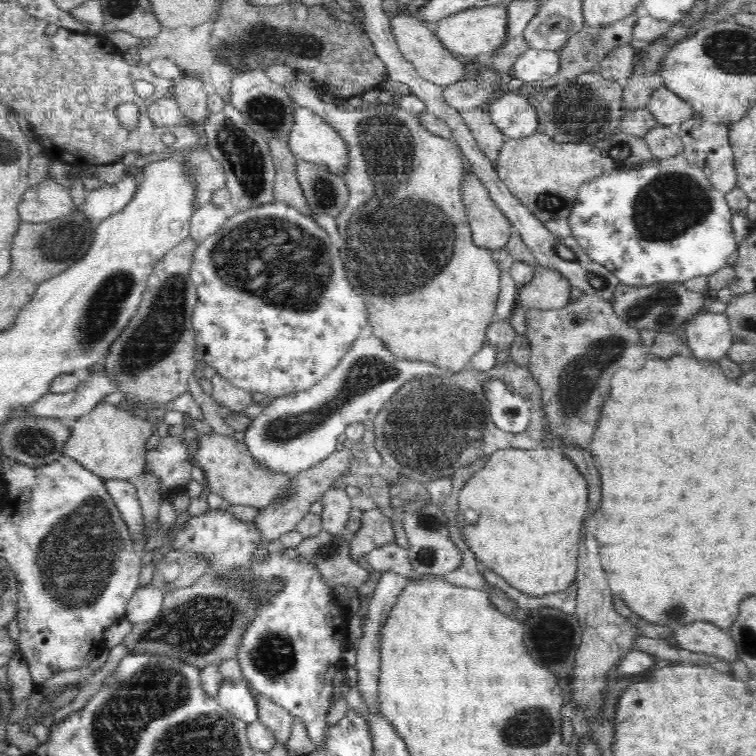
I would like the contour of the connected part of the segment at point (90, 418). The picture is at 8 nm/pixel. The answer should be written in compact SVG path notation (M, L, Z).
M97 404L88 414L77 417L71 437L62 448L62 455L76 459L102 480L134 480L144 468L146 442L154 428L144 416L134 416L114 404Z

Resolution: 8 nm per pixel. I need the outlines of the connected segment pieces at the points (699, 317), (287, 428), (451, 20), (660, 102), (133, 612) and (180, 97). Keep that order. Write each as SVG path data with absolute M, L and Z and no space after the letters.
M706 310L694 315L685 328L685 343L690 355L708 362L727 356L729 348L736 341L733 330L725 313Z
M372 335L368 338L358 338L348 350L347 356L336 366L330 374L322 378L318 384L308 390L294 393L293 395L275 398L263 408L244 431L244 443L252 452L255 460L272 471L282 471L296 476L303 470L315 467L319 462L335 454L338 436L345 432L345 428L352 423L368 423L378 414L384 403L404 384L419 376L431 373L429 365L420 361L398 359L388 350L384 341Z
M488 5L486 8L472 8L436 20L435 36L442 41L456 56L464 56L471 62L471 67L484 55L490 54L496 47L503 44L508 36L508 13L505 5Z
M664 85L650 95L646 108L661 125L679 125L684 120L696 116L689 102L668 90Z
M152 583L138 587L127 604L126 620L134 625L152 620L162 610L164 597L162 590L158 591Z
M184 76L175 81L172 88L172 96L177 100L183 115L191 125L195 122L199 129L210 114L206 105L208 93L205 85L195 77Z

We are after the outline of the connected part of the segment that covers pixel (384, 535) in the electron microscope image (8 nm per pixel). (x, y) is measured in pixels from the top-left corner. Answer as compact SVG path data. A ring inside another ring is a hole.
M378 508L363 511L360 530L349 537L351 559L361 562L368 552L388 542L395 542L392 520Z

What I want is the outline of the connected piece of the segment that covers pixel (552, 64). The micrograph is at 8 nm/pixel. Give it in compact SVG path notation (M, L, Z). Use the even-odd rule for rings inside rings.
M528 49L514 62L511 74L523 82L544 80L560 70L560 57L557 51Z

